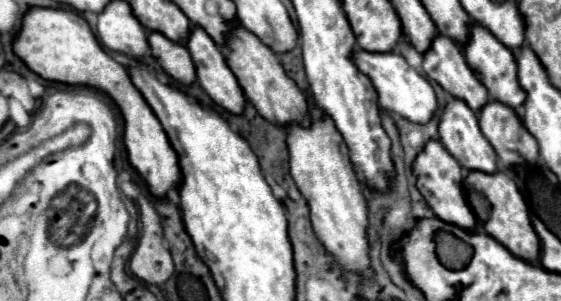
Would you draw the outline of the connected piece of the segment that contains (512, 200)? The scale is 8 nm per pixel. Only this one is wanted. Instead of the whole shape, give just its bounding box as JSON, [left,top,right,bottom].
[464,172,540,262]

